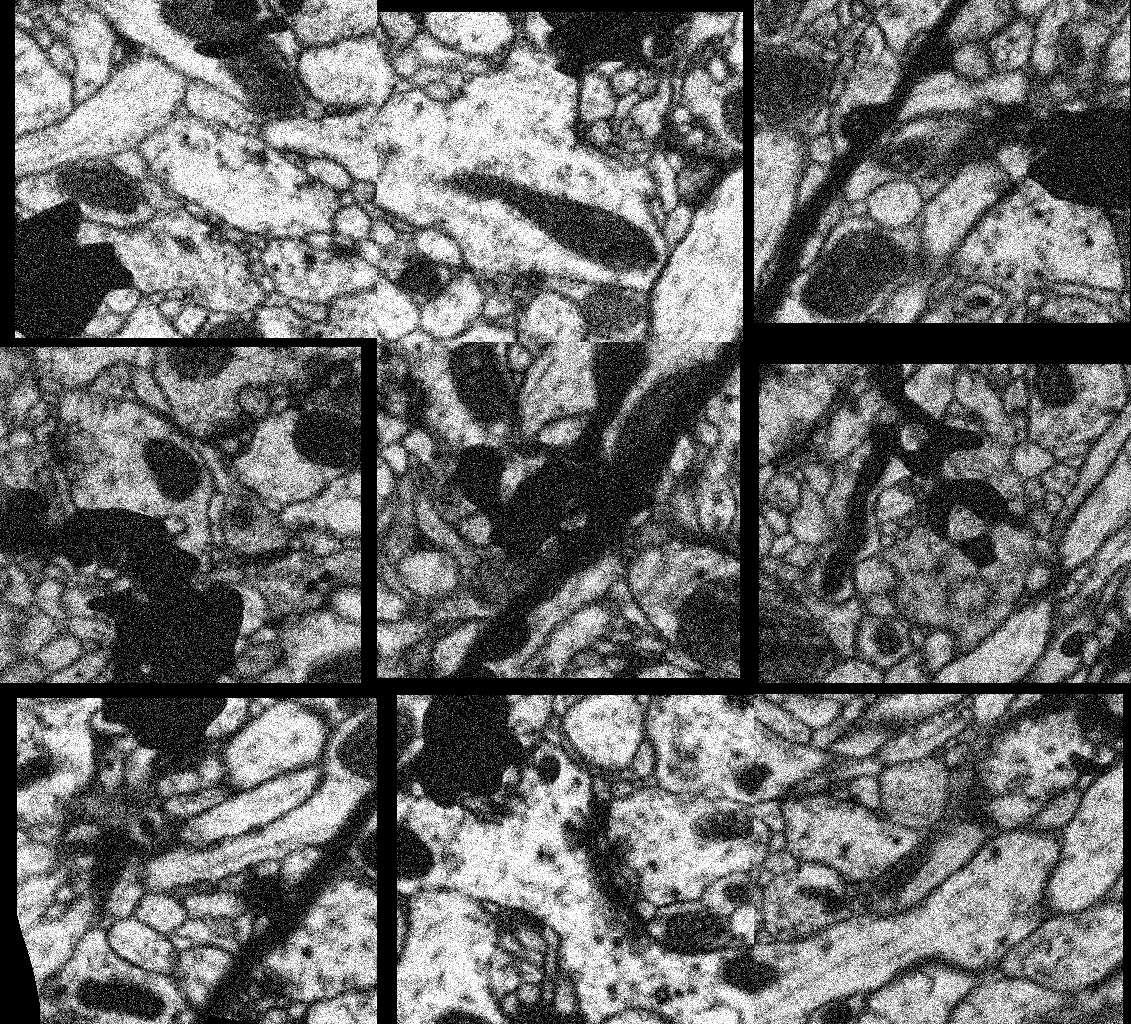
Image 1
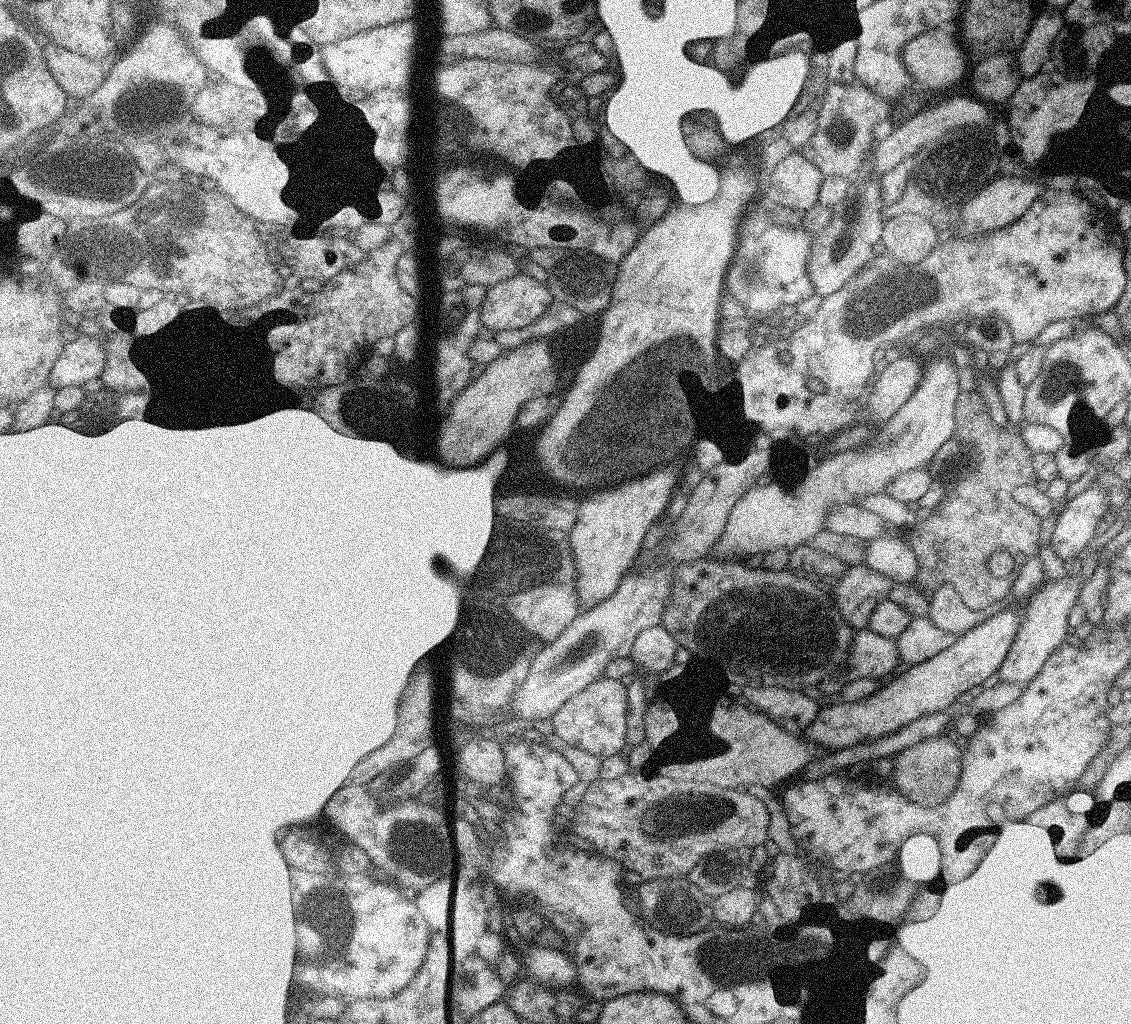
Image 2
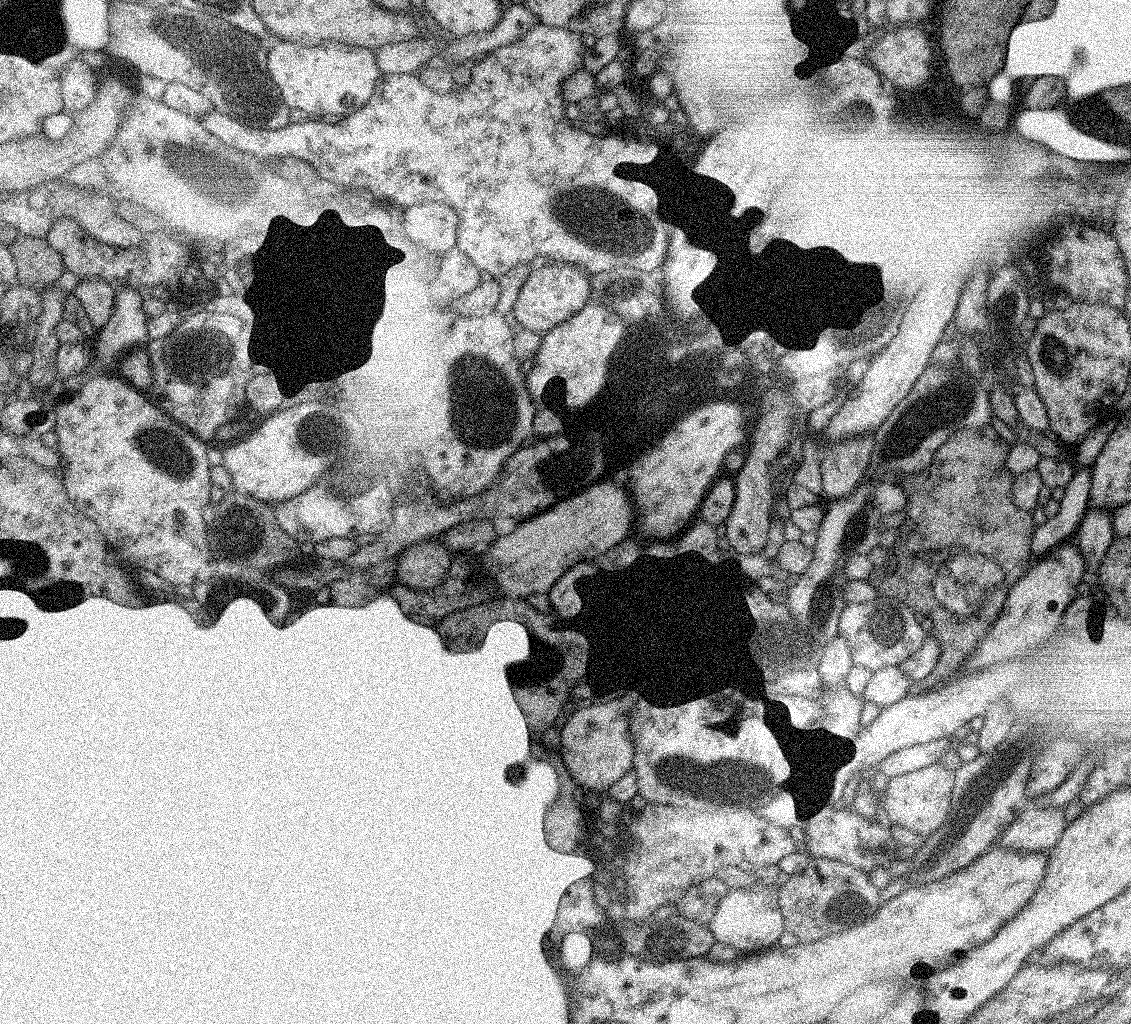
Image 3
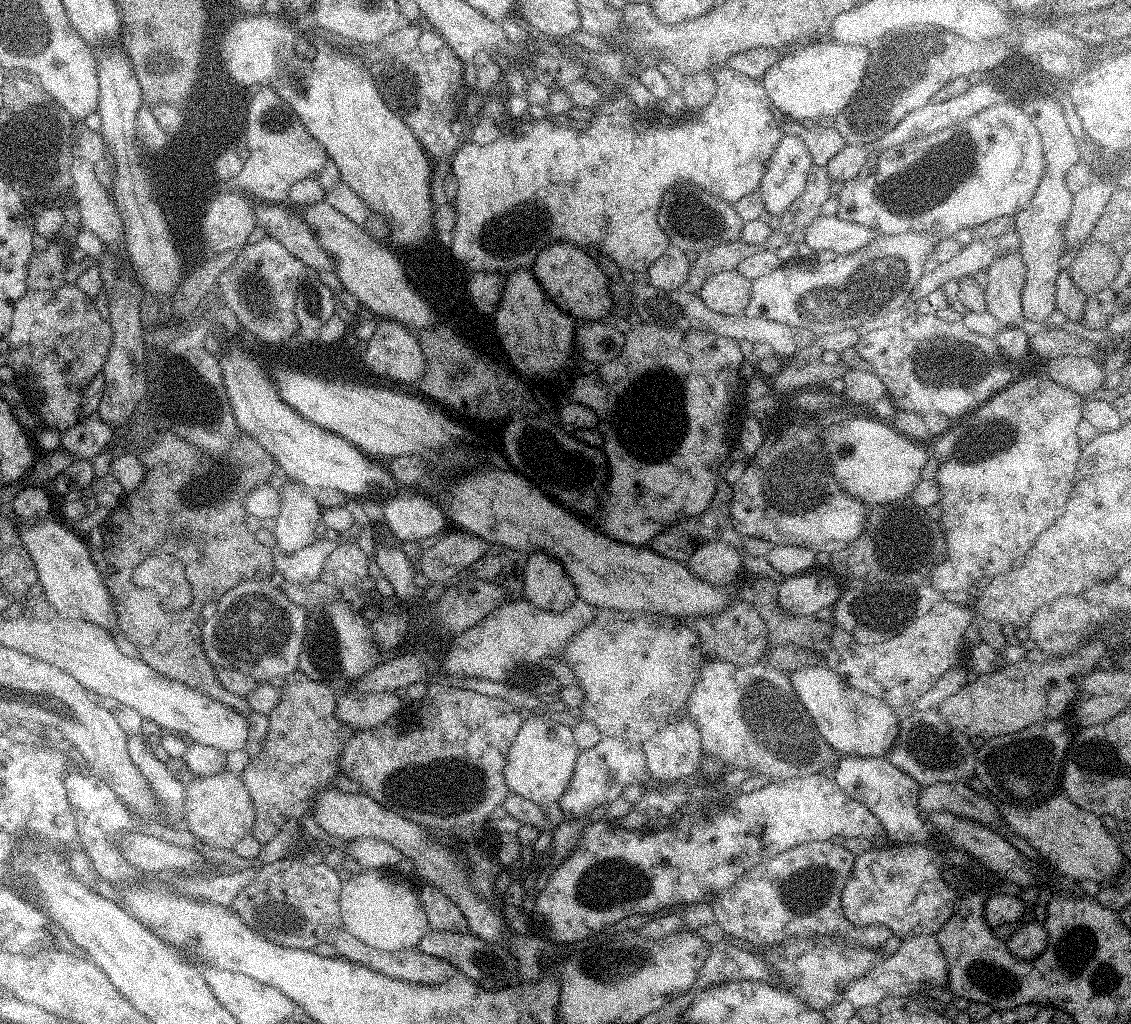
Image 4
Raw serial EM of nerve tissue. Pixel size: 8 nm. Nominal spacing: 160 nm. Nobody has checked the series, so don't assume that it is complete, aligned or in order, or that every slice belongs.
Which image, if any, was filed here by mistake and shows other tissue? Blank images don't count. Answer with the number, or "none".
none

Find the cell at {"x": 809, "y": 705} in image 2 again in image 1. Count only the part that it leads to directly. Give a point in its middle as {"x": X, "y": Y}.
{"x": 777, "y": 719}

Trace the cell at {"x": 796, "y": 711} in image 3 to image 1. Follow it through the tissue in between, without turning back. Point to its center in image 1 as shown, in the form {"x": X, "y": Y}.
{"x": 815, "y": 713}

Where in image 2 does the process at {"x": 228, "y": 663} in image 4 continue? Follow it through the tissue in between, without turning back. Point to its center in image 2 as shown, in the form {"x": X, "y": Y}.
{"x": 888, "y": 619}

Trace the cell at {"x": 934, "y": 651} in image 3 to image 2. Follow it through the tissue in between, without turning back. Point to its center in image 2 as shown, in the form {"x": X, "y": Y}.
{"x": 947, "y": 610}

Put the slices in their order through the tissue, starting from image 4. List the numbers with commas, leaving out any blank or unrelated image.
4, 3, 1, 2

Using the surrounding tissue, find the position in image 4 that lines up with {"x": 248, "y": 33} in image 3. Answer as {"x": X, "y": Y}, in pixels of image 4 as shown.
{"x": 882, "y": 33}

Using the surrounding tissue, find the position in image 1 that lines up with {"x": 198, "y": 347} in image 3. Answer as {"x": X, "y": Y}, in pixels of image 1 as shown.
{"x": 188, "y": 357}

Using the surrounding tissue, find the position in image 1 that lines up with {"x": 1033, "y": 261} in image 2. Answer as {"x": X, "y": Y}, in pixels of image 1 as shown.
{"x": 1024, "y": 233}

